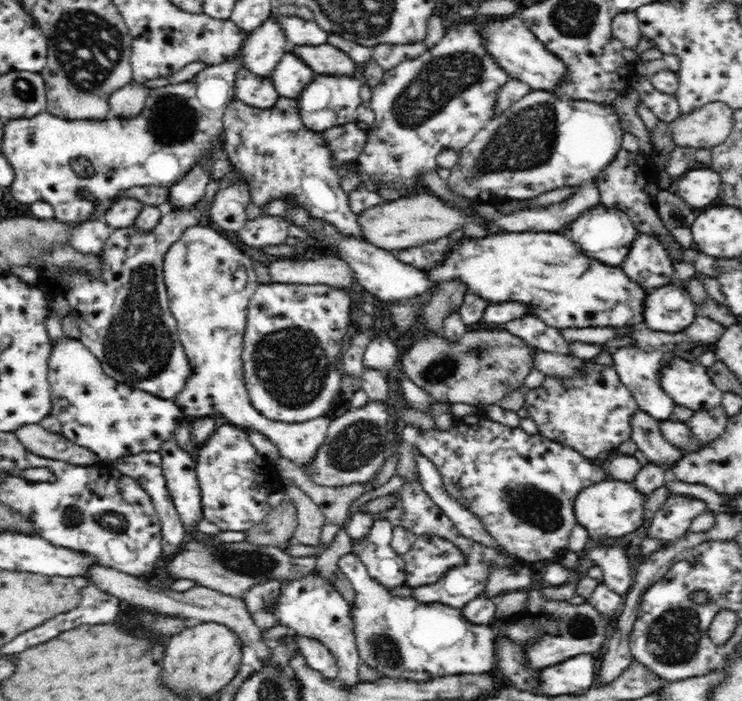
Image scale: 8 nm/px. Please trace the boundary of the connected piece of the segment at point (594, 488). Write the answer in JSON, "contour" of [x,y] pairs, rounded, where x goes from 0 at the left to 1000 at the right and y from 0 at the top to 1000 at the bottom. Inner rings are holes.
{"contour":[[[825,682],[798,690],[779,703],[775,710],[775,740],[792,759],[794,773],[817,773],[849,762],[867,748],[869,712],[856,699],[852,689]]]}

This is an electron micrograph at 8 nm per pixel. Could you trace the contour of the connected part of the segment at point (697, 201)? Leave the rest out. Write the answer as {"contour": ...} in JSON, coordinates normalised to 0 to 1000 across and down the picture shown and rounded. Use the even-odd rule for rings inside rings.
{"contour":[[[947,237],[939,241],[926,243],[918,254],[908,258],[903,271],[911,281],[922,285],[930,295],[946,297],[946,294],[957,294],[962,285],[968,285],[973,270],[972,252],[968,245],[962,244],[957,237]]]}

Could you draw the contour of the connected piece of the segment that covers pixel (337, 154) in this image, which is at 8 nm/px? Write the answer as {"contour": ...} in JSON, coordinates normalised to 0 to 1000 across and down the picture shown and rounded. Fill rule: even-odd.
{"contour":[[[480,175],[458,178],[431,190],[437,190],[437,195],[442,198],[453,243],[461,235],[477,233],[495,204],[495,191]]]}

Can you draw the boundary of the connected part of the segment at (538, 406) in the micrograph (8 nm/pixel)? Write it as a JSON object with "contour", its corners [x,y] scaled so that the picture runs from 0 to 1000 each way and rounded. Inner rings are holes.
{"contour":[[[814,492],[801,509],[774,508],[775,525],[768,532],[736,536],[730,551],[708,558],[709,588],[724,605],[725,619],[770,635],[799,655],[811,645],[827,643],[850,625],[849,598],[861,579],[833,536],[825,501],[825,492]]]}

